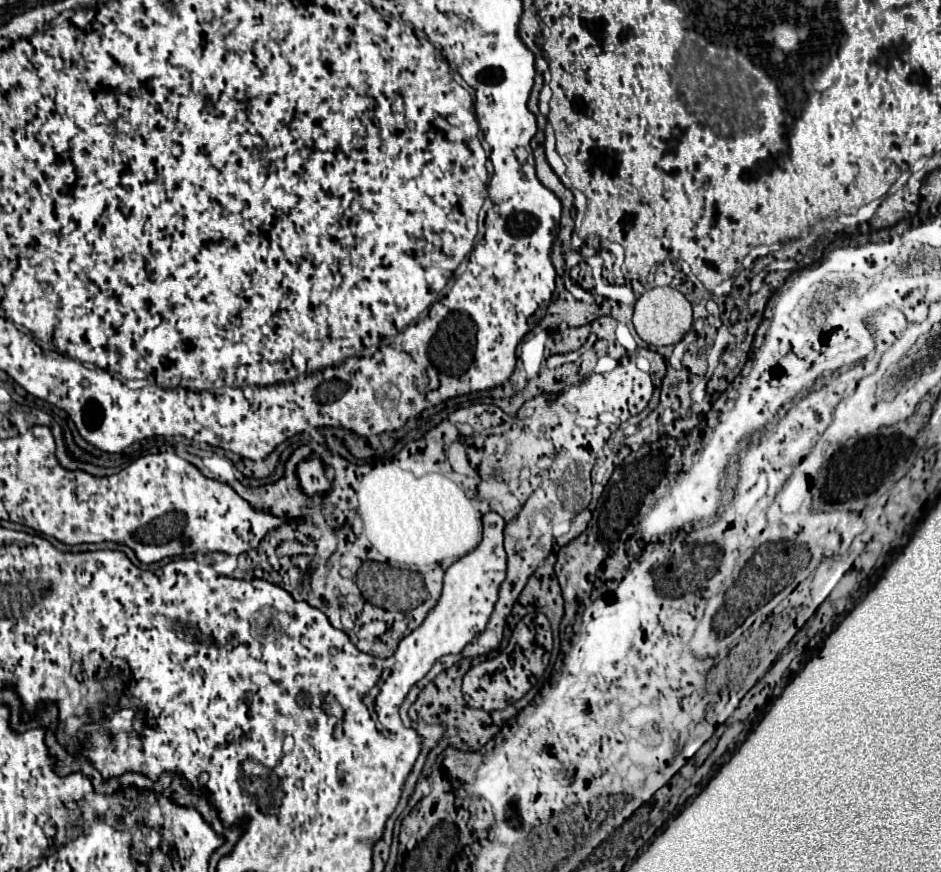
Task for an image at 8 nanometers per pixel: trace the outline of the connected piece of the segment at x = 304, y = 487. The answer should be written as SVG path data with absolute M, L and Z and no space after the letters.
M316 452L298 462L296 478L300 482L302 494L308 498L326 496L332 488L332 480L328 478L328 464L324 464L324 460Z

